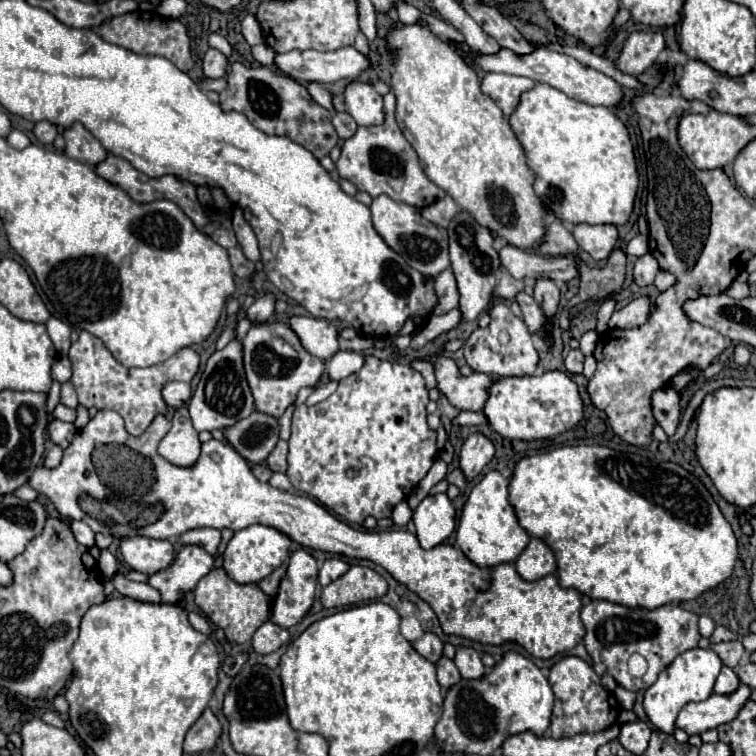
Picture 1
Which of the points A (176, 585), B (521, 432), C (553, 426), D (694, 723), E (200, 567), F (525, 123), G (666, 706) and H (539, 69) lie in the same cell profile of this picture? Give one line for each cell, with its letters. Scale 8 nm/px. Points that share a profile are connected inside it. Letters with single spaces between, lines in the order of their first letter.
A E
B C
D
F
G
H

